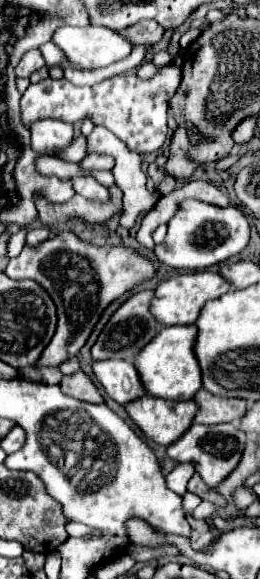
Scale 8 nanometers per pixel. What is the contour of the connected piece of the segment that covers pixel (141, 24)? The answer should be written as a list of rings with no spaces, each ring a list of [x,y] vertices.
[[[138,21],[136,25],[128,27],[126,31],[122,31],[130,41],[134,41],[134,45],[140,45],[140,43],[146,43],[146,45],[152,45],[152,43],[158,43],[164,35],[164,29],[156,23],[156,21]]]

